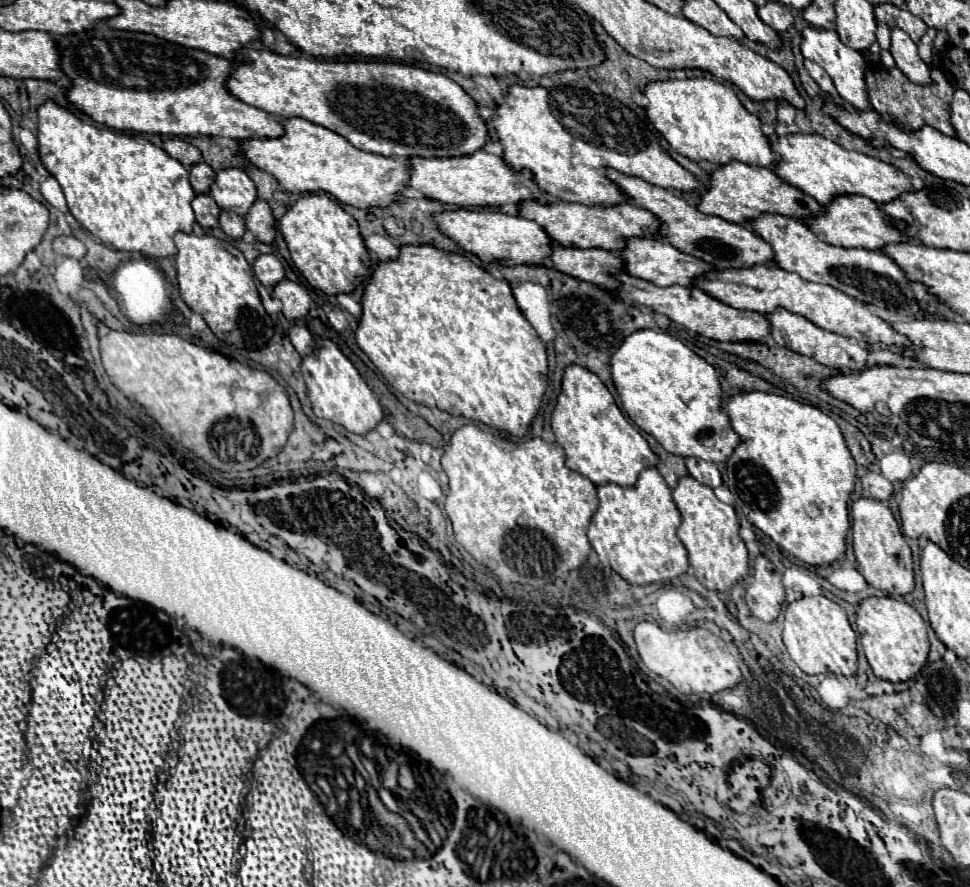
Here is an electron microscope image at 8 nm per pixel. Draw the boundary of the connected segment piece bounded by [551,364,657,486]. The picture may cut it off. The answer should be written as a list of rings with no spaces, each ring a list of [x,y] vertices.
[[[575,364],[565,368],[561,394],[551,416],[551,428],[567,454],[567,466],[589,478],[595,486],[607,482],[635,486],[637,476],[643,470],[657,466],[657,456],[649,448],[647,440],[627,422],[615,404],[613,394],[593,372],[587,372],[587,368]]]

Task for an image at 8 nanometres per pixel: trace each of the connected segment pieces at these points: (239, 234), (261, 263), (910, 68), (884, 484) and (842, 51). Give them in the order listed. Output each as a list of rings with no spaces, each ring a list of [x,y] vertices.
[[[223,210],[221,218],[219,218],[219,226],[233,240],[243,240],[243,234],[245,234],[245,218],[243,216]]]
[[[273,254],[259,256],[253,264],[253,270],[263,286],[275,286],[277,282],[281,282],[285,278],[285,268],[279,262],[279,258]]]
[[[899,28],[891,30],[891,54],[897,62],[897,68],[915,84],[931,86],[931,68],[919,58],[917,44]]]
[[[871,472],[871,474],[867,474],[867,476],[861,478],[861,484],[865,488],[865,494],[869,498],[873,498],[873,500],[887,502],[893,496],[893,484],[883,474]]]
[[[805,28],[803,30],[803,42],[801,42],[801,52],[805,58],[817,62],[833,80],[839,96],[843,100],[847,100],[849,104],[853,104],[857,110],[871,110],[871,102],[869,102],[869,90],[865,84],[865,60],[863,54],[847,48],[835,30],[819,30],[819,28]]]

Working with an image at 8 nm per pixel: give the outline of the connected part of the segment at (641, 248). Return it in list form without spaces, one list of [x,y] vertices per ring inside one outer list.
[[[627,238],[625,248],[619,250],[619,256],[623,260],[623,268],[627,274],[631,274],[635,278],[643,278],[655,286],[673,286],[673,284],[693,286],[697,276],[701,276],[709,270],[715,270],[707,262],[695,260],[695,256],[687,256],[687,254],[679,252],[665,240],[653,240],[653,238]]]

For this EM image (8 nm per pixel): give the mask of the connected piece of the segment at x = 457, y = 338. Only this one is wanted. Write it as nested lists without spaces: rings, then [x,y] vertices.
[[[401,246],[401,254],[399,254],[397,260],[381,262],[375,268],[371,282],[365,286],[361,306],[363,306],[363,316],[361,316],[359,328],[355,332],[357,344],[369,356],[369,360],[381,370],[385,380],[397,392],[401,392],[405,398],[409,398],[417,404],[423,404],[423,406],[429,406],[429,408],[435,406],[435,408],[449,412],[453,416],[463,416],[463,418],[469,418],[469,420],[483,422],[491,428],[497,428],[497,430],[507,432],[507,434],[517,436],[517,438],[521,438],[529,432],[531,422],[535,420],[535,416],[541,408],[541,398],[547,390],[547,352],[545,352],[545,344],[539,340],[537,332],[531,328],[527,318],[519,312],[519,306],[515,302],[515,296],[513,296],[507,280],[493,278],[489,272],[475,266],[469,258],[465,258],[461,254],[437,250],[435,246]]]

